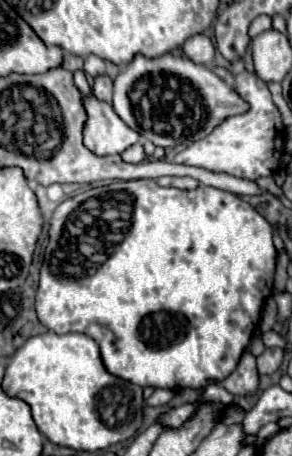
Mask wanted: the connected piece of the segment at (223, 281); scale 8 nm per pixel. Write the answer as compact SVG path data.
M130 180L130 182L112 182L108 186L98 186L76 194L64 200L52 214L50 220L50 242L44 250L44 262L40 268L40 284L36 292L36 314L38 320L56 334L80 332L96 340L100 346L100 356L104 368L126 382L138 384L142 388L192 388L204 390L212 382L222 382L228 378L250 344L252 334L260 322L260 310L266 298L274 290L274 268L276 268L276 248L272 244L272 226L262 214L258 214L248 202L238 196L210 188L198 186L196 190L180 190L180 188L162 188L156 180Z

